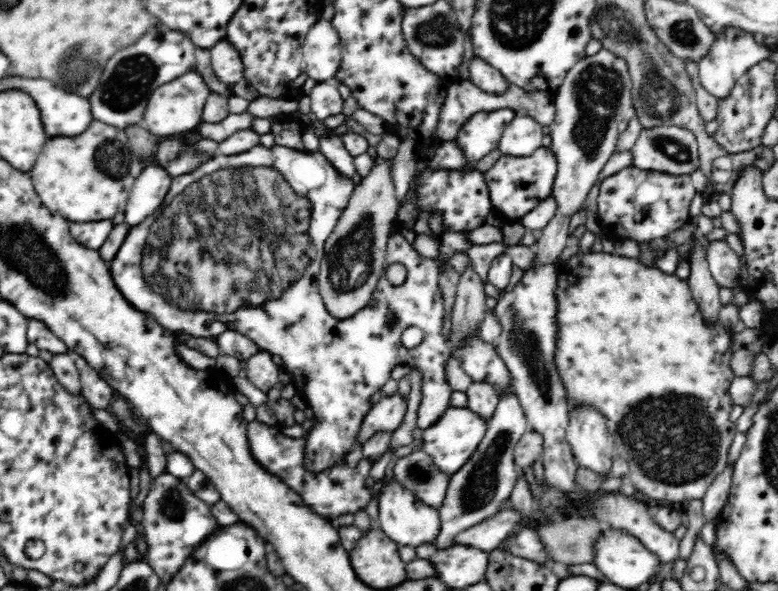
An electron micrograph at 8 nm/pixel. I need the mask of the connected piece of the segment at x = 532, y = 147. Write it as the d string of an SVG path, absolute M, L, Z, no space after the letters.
M516 114L507 124L499 140L498 149L503 155L527 157L542 146L542 125L531 116Z

